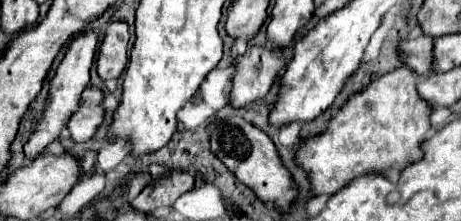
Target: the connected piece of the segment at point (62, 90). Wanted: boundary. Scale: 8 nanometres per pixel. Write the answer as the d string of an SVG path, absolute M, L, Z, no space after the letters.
M92 31L92 33L82 33L80 37L76 37L76 39L70 43L70 47L68 47L68 51L66 51L66 55L64 55L64 59L62 59L62 63L60 63L54 79L50 81L50 91L48 91L46 109L44 109L42 117L38 119L36 129L32 131L30 139L28 139L26 145L24 145L24 153L26 153L28 157L38 157L38 155L42 155L42 151L44 151L52 141L58 139L60 131L62 131L62 129L66 127L66 123L70 121L72 113L78 109L78 105L80 105L80 95L82 95L82 91L88 87L88 81L90 81L90 67L92 67L92 61L94 61L96 43L98 43L98 41L96 41L96 33L94 33L94 31Z

